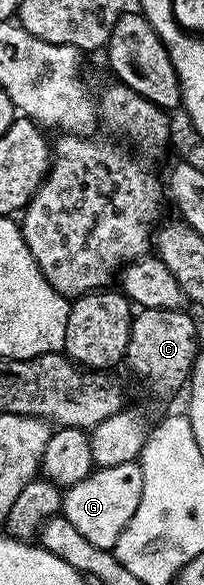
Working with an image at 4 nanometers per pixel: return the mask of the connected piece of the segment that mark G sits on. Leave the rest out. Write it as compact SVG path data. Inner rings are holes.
M137 462L95 468L85 479L63 492L61 514L73 522L75 529L88 542L93 542L93 546L114 549L117 538L121 538L121 530L129 526L129 518L133 518L133 514L137 514L137 506L141 506L141 490L144 486L143 471Z

